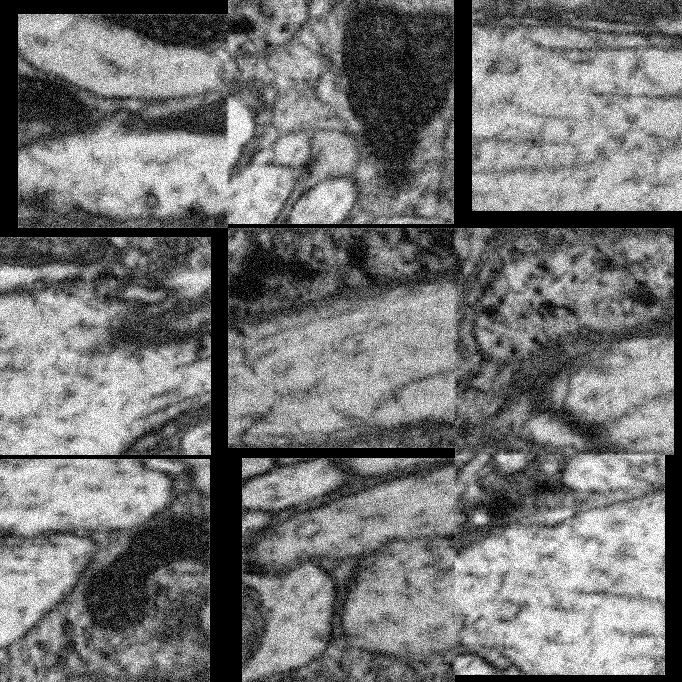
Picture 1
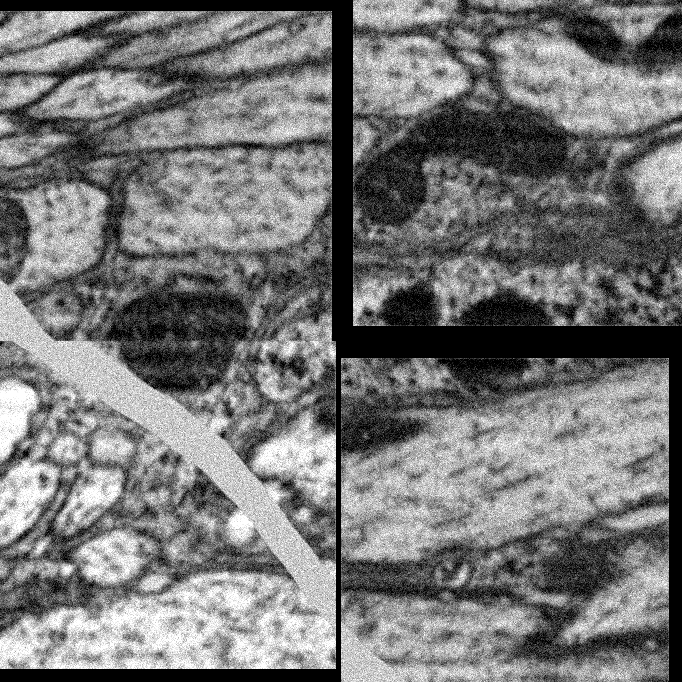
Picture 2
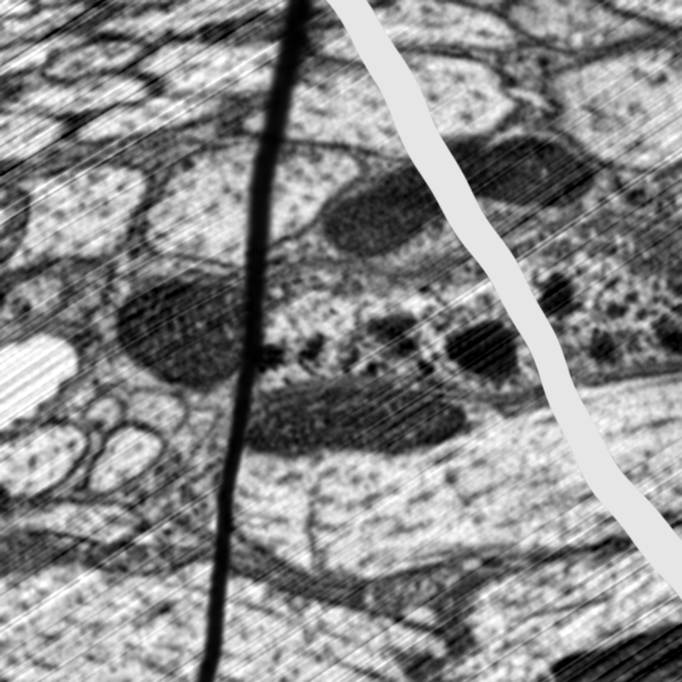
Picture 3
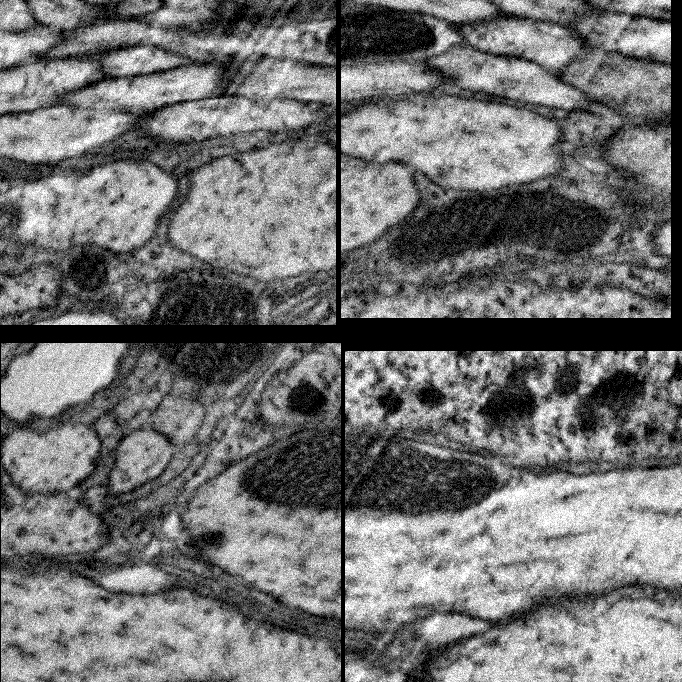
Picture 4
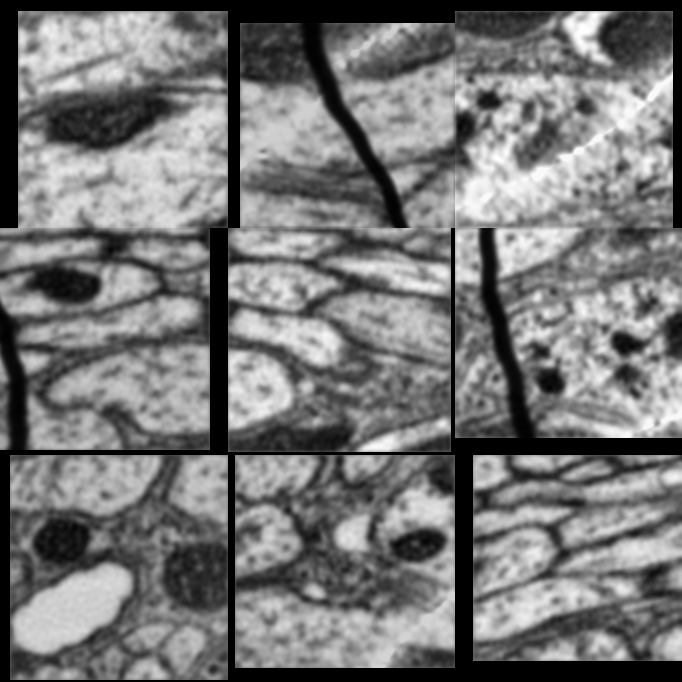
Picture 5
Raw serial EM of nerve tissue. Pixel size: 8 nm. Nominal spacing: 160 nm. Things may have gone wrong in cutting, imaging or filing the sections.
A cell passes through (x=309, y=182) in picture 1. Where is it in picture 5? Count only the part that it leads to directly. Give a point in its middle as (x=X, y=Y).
(x=184, y=647)

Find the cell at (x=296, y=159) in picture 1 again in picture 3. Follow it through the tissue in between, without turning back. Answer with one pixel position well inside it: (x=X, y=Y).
(x=107, y=414)

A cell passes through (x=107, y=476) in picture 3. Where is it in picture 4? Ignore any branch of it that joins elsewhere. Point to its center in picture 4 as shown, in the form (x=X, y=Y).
(x=144, y=455)

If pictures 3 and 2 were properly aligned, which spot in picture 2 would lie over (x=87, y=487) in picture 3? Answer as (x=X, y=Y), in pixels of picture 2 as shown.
(x=72, y=513)

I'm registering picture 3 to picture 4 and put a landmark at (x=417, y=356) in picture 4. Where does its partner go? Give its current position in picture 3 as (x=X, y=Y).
(x=380, y=303)

